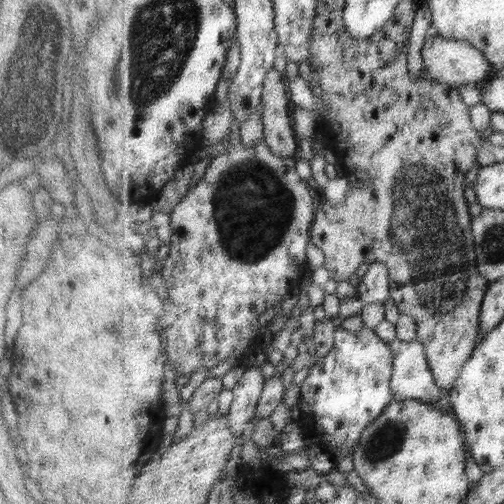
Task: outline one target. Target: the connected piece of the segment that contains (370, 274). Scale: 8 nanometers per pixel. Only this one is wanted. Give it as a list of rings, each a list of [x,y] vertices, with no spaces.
[[[370,263],[362,280],[357,285],[358,297],[370,305],[391,299],[392,279],[385,263]]]

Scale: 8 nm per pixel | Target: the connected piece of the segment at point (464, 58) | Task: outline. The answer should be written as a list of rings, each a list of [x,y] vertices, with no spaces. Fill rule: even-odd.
[[[428,37],[421,49],[421,56],[425,64],[422,69],[422,74],[425,77],[454,87],[470,83],[481,89],[481,86],[485,85],[485,82],[495,72],[494,66],[491,65],[485,54],[467,41],[442,40]]]

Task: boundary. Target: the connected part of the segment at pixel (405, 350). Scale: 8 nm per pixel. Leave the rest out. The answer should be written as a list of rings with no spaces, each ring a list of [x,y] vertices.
[[[401,339],[393,340],[389,343],[395,353],[395,362],[393,362],[392,392],[395,401],[421,400],[425,404],[440,404],[443,400],[449,400],[450,391],[439,387],[435,381],[435,375],[431,371],[427,355],[425,354],[425,345],[419,340],[405,341]]]

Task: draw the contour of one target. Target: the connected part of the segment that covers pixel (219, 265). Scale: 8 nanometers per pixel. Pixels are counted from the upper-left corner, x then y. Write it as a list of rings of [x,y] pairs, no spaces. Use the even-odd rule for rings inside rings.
[[[259,139],[259,143],[255,143],[252,147],[243,145],[243,142],[235,145],[228,144],[228,148],[223,154],[213,158],[205,175],[186,194],[185,199],[173,207],[170,212],[173,236],[169,244],[169,270],[165,270],[165,278],[168,278],[167,282],[165,282],[167,286],[167,298],[165,298],[167,312],[163,316],[161,325],[165,327],[168,360],[177,375],[189,377],[193,372],[201,371],[202,369],[209,371],[221,364],[221,362],[229,360],[231,356],[243,354],[249,348],[249,344],[255,338],[259,316],[265,310],[272,309],[276,304],[281,304],[283,298],[289,294],[291,287],[299,285],[308,273],[308,258],[305,255],[305,250],[307,250],[307,244],[311,240],[309,234],[311,222],[315,218],[320,198],[307,181],[299,176],[297,166],[295,166],[295,156],[279,157],[265,143],[265,139]]]

